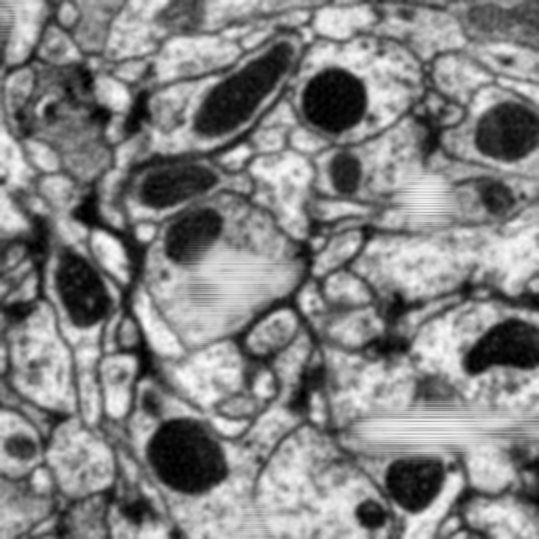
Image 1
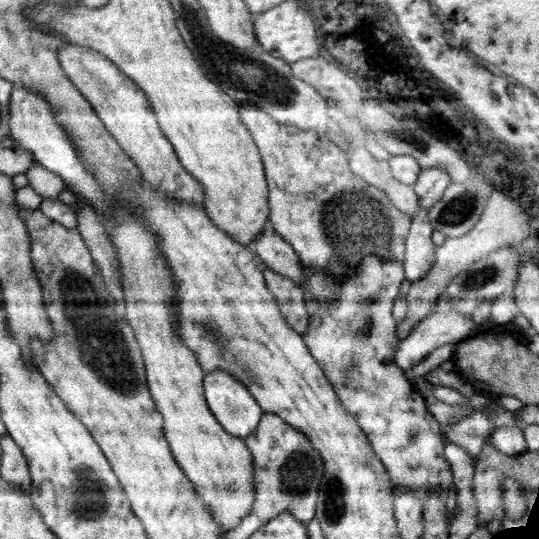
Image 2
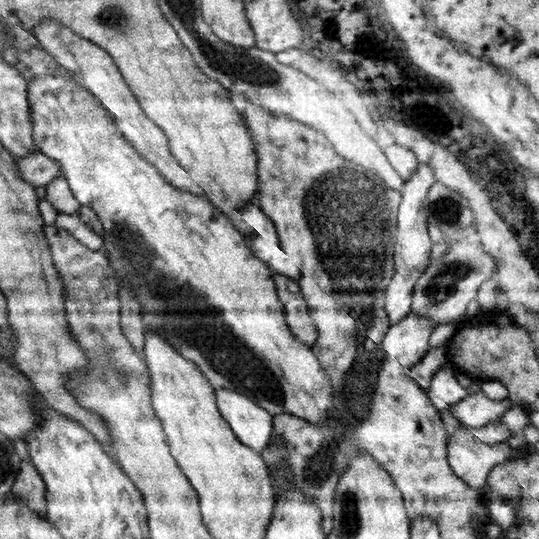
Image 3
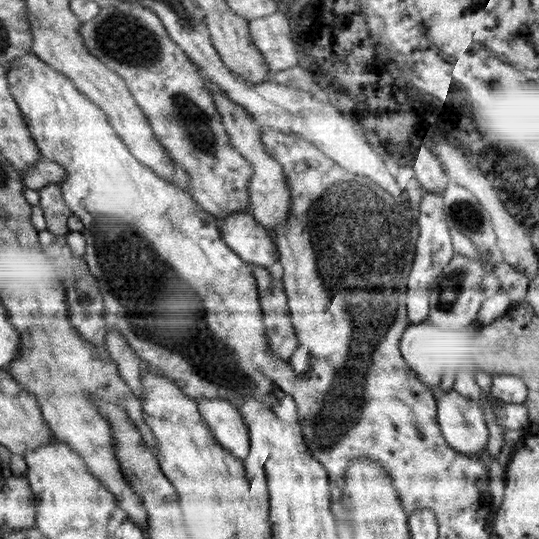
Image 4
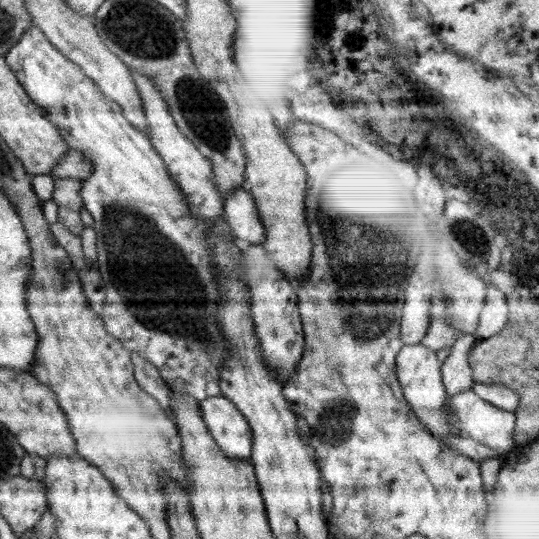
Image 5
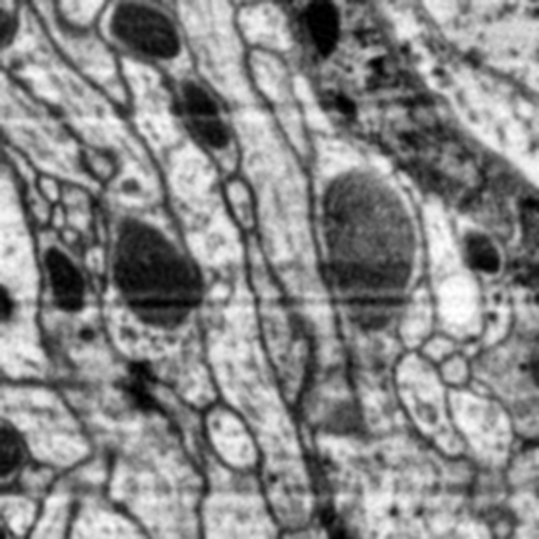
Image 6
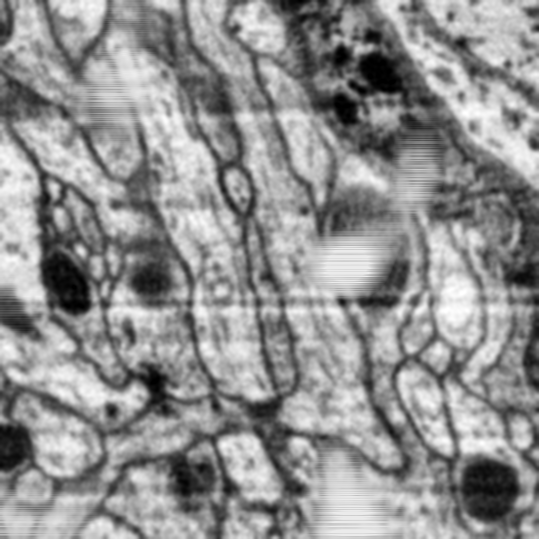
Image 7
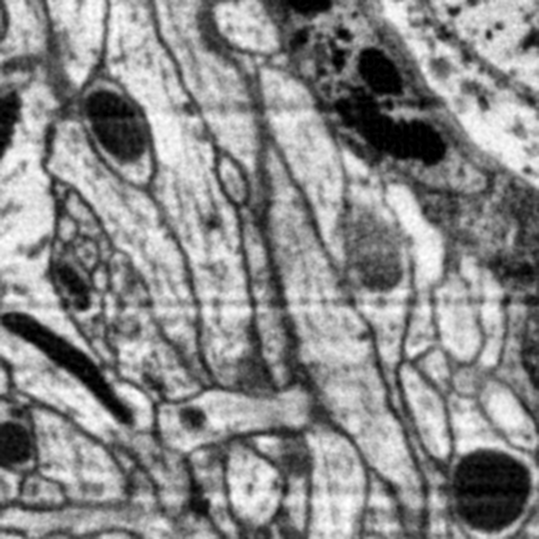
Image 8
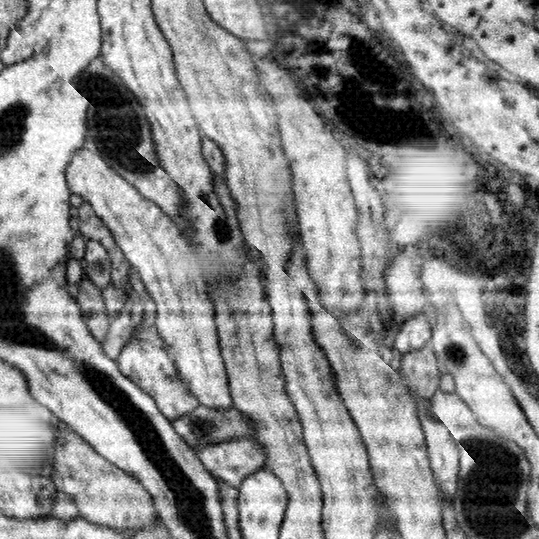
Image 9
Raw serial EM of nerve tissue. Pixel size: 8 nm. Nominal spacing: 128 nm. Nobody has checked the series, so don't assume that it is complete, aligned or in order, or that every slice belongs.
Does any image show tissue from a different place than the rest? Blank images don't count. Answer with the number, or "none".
1

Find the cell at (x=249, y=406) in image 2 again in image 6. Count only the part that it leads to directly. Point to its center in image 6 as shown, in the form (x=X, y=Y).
(x=226, y=430)

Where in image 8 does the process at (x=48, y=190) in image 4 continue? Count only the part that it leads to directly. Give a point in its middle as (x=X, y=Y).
(x=88, y=225)

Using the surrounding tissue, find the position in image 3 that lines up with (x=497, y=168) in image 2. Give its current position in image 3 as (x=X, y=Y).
(x=487, y=159)

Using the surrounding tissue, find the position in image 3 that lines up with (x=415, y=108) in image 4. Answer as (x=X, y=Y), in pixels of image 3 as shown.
(x=411, y=88)

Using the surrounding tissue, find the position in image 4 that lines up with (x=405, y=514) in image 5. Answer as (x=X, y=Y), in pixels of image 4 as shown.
(x=411, y=503)

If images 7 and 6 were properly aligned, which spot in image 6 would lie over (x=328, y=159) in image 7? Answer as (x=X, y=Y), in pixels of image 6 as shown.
(x=328, y=159)

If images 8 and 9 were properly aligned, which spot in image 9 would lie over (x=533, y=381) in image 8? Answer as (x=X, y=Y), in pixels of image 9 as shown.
(x=523, y=371)

